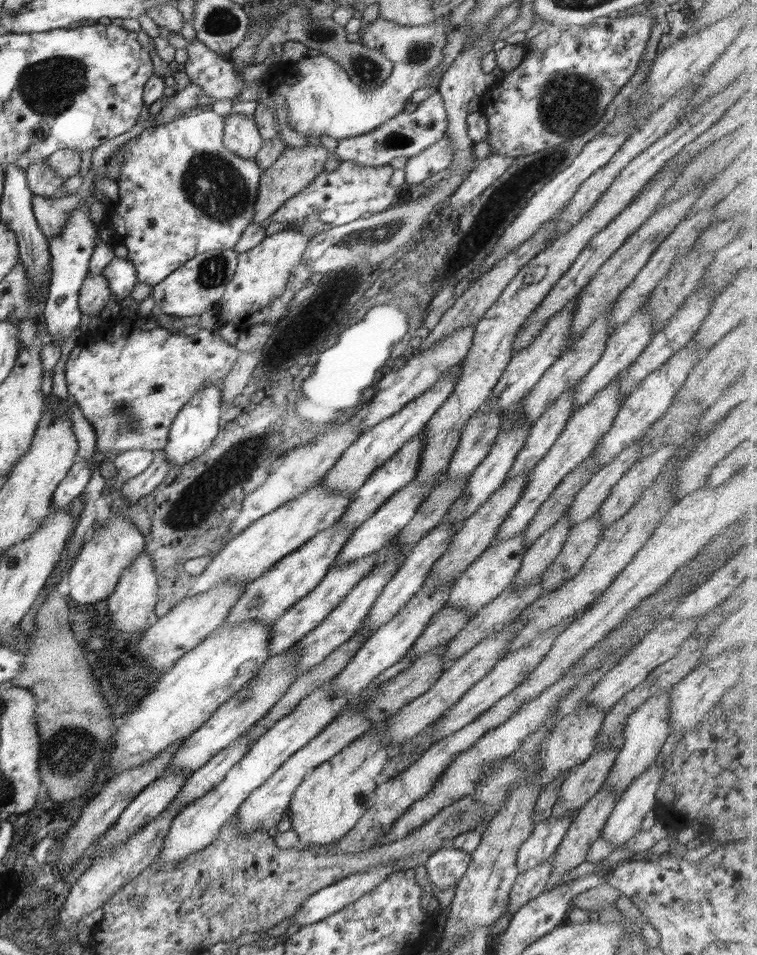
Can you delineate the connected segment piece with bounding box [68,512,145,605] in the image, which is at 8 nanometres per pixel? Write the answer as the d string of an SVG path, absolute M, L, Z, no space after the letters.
M115 512L114 517L100 523L103 526L94 528L93 539L84 545L68 570L69 595L78 605L106 600L114 592L123 572L145 550L144 536L121 512Z

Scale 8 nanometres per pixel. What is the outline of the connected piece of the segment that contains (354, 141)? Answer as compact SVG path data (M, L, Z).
M437 91L418 103L416 110L412 113L403 110L392 120L362 136L340 139L336 146L335 156L339 157L340 162L350 161L365 167L389 165L392 158L406 156L409 159L430 148L447 134L447 128L447 112L441 94Z

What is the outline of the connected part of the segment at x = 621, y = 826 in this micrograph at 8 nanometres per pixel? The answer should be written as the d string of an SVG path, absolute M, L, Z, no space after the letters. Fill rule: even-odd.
M654 762L628 788L622 792L614 805L612 814L602 828L602 837L610 844L620 847L638 832L657 803L656 789L662 776L663 762Z

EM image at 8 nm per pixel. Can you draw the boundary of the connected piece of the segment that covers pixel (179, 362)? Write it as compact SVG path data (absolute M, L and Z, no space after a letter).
M104 325L98 336L91 333L82 335L64 364L64 372L69 396L74 398L84 418L95 430L95 450L112 460L127 450L163 450L168 442L171 424L181 408L201 388L208 386L209 381L223 382L235 367L240 354L235 346L228 345L222 339L215 325L202 327L194 336L182 336L162 327L143 331L135 326L124 336L116 327Z

